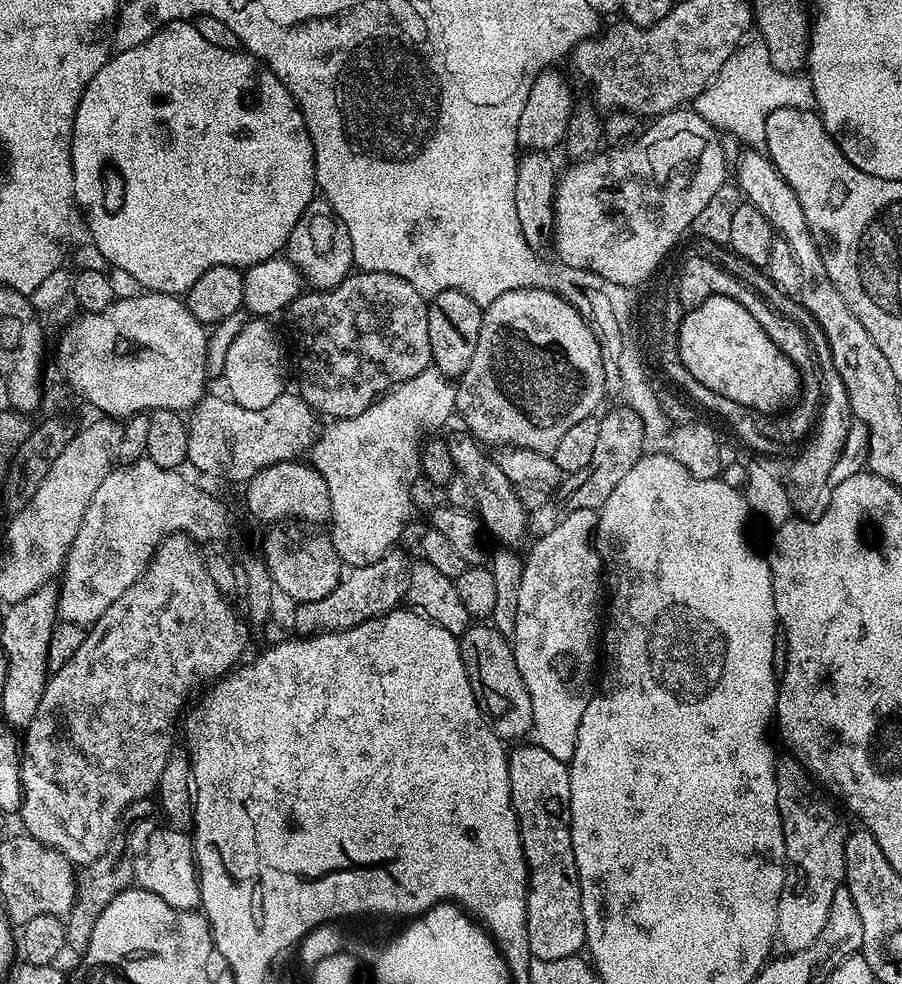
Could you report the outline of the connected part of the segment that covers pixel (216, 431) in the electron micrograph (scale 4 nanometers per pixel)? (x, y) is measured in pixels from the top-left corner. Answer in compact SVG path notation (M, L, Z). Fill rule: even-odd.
M283 394L270 402L270 406L258 410L243 408L221 396L205 395L188 420L187 463L200 472L247 482L268 464L296 460L299 452L307 453L318 439L318 413L299 395Z

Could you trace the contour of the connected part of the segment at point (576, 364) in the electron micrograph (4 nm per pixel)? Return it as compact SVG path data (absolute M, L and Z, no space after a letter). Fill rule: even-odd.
M519 288L510 290L506 294L499 296L495 302L487 305L483 309L484 317L482 326L478 334L478 342L474 346L474 358L470 358L470 366L459 377L456 390L456 412L464 419L463 427L467 429L479 441L481 445L507 446L509 448L525 448L547 453L549 449L558 446L558 438L570 430L577 422L582 422L582 418L593 415L596 407L606 399L605 382L603 374L603 350L601 341L594 331L593 325L586 319L584 313L579 312L576 307L569 304L565 297L555 291L546 288Z

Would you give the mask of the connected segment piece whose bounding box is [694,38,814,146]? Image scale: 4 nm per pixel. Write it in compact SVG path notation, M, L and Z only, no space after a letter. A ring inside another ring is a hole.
M759 38L752 39L737 48L734 54L730 54L730 58L726 58L726 62L722 62L722 70L718 70L716 79L711 80L704 87L704 92L698 94L694 101L694 111L707 124L712 125L721 133L729 132L730 135L737 136L742 143L748 144L744 146L763 145L766 122L770 118L770 114L774 114L774 110L811 109L814 104L812 82L807 75L778 70L774 66L774 62L770 62L770 50L765 46L764 41ZM728 76L732 79L732 93L722 93L720 100L716 100L712 104L710 96L719 94L720 84L726 83Z

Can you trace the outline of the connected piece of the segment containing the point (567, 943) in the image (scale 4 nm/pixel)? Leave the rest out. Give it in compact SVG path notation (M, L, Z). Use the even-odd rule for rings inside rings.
M520 744L508 752L508 773L512 808L520 827L520 841L524 847L524 861L528 864L528 951L544 962L554 958L567 961L576 951L585 947L582 894L578 866L572 849L572 799L570 798L570 768L565 761L546 754L539 744Z

